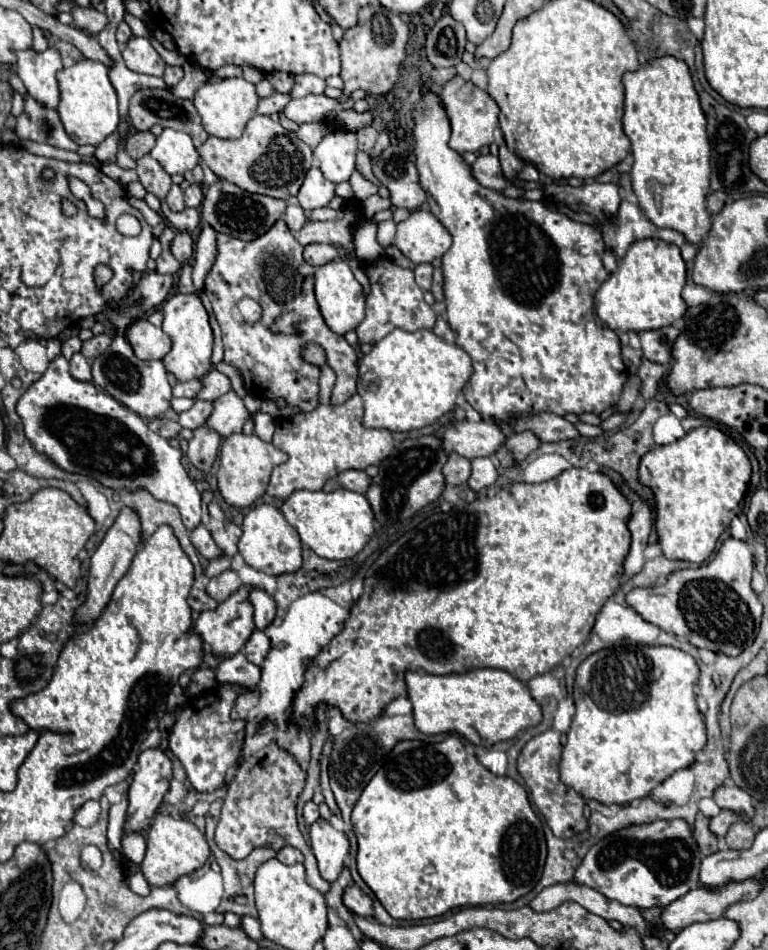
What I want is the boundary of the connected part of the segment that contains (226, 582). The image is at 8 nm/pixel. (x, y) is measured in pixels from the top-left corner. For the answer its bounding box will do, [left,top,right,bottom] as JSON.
[206,569,242,603]

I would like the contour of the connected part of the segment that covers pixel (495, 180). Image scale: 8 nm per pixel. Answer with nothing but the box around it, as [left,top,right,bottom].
[472,155,508,191]

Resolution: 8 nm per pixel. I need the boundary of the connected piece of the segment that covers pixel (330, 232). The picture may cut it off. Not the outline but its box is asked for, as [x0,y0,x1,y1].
[296,199,364,251]

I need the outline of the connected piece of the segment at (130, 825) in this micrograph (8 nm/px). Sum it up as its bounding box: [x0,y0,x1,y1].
[124,749,172,833]

